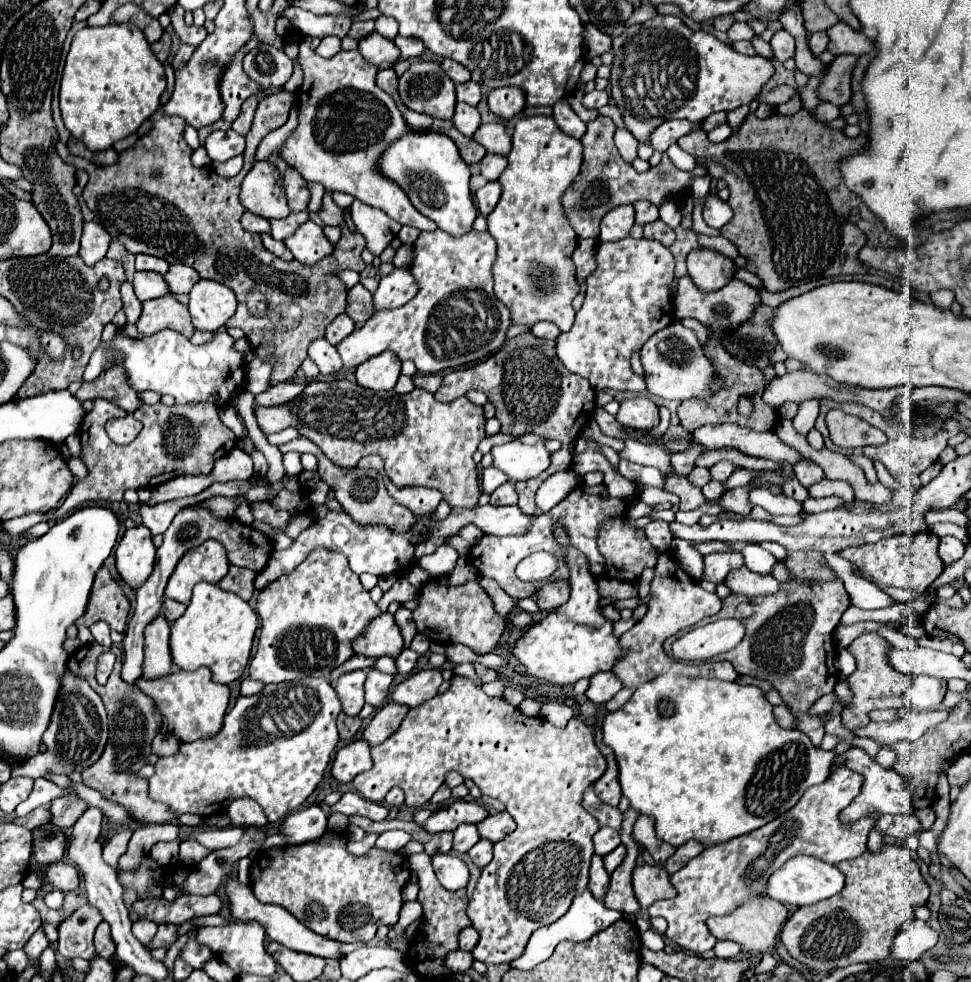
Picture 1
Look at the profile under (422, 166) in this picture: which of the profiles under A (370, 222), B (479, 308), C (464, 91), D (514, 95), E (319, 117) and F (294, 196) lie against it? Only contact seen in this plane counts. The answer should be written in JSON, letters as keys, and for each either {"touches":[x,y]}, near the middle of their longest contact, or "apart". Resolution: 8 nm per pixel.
{"A":"apart","B":{"touches":[454,235]},"C":"apart","D":"apart","E":{"touches":[400,185]},"F":"apart"}

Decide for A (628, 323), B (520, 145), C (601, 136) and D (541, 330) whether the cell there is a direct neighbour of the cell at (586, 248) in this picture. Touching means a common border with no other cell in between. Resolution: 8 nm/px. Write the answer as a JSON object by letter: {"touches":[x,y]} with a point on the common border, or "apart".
{"A":{"touches":[594,262]},"B":{"touches":[574,263]},"C":{"touches":[589,237]},"D":"apart"}

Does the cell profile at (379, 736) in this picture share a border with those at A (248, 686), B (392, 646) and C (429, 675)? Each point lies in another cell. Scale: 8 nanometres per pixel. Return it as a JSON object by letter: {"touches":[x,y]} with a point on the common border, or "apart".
{"A":"apart","B":"apart","C":{"touches":[398,703]}}

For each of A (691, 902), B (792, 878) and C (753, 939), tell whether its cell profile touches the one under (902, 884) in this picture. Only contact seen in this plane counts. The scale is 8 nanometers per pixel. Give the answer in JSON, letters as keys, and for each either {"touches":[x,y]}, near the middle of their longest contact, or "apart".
{"A":{"touches":[852,859]},"B":{"touches":[832,895]},"C":{"touches":[782,927]}}

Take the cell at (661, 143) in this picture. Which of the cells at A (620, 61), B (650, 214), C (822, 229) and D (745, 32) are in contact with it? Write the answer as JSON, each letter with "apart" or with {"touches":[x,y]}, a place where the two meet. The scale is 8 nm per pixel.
{"A":{"touches":[657,128]},"B":"apart","C":{"touches":[688,133]},"D":"apart"}

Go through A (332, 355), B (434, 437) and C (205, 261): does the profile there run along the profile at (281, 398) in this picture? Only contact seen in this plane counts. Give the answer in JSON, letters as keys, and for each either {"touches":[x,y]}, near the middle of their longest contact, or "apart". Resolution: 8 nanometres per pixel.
{"A":"apart","B":{"touches":[284,403]},"C":{"touches":[281,381]}}

